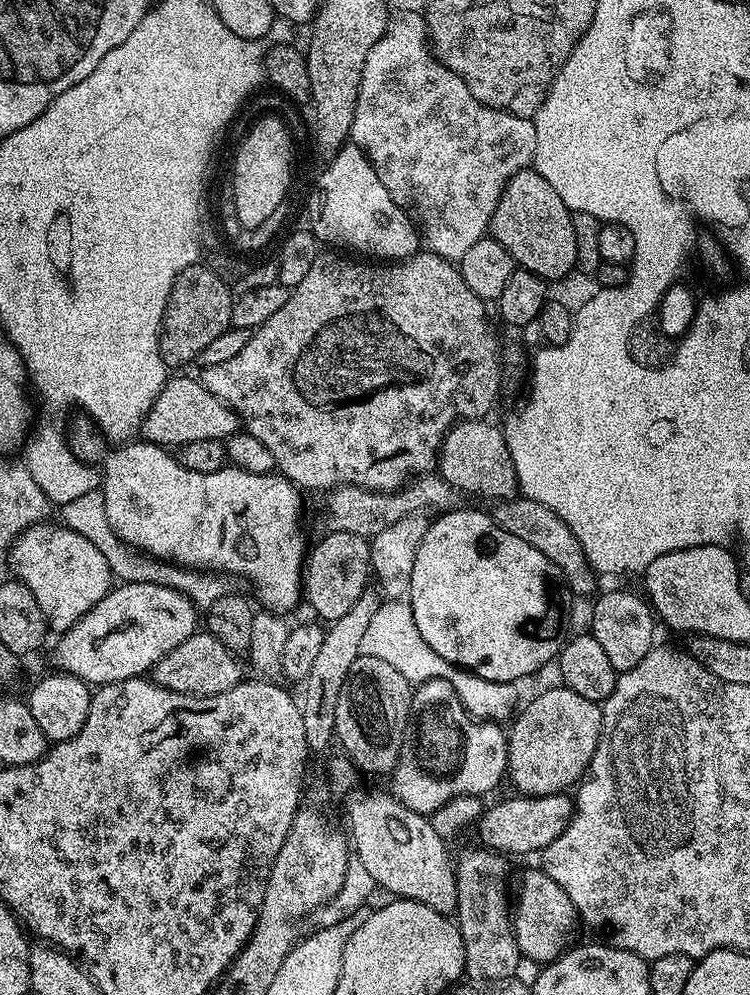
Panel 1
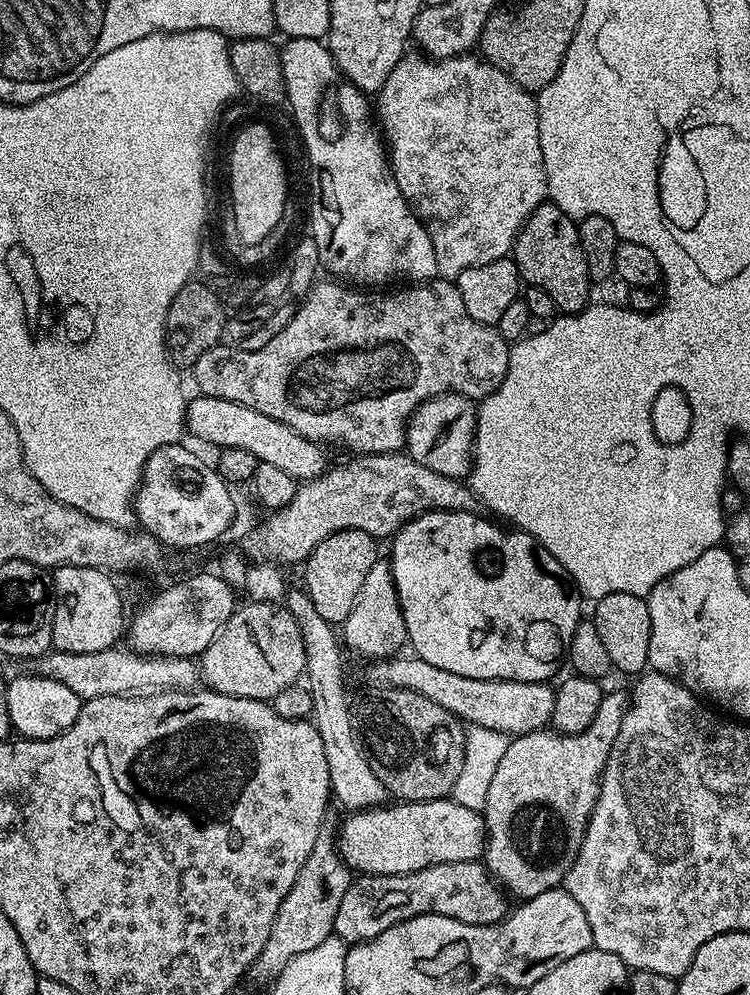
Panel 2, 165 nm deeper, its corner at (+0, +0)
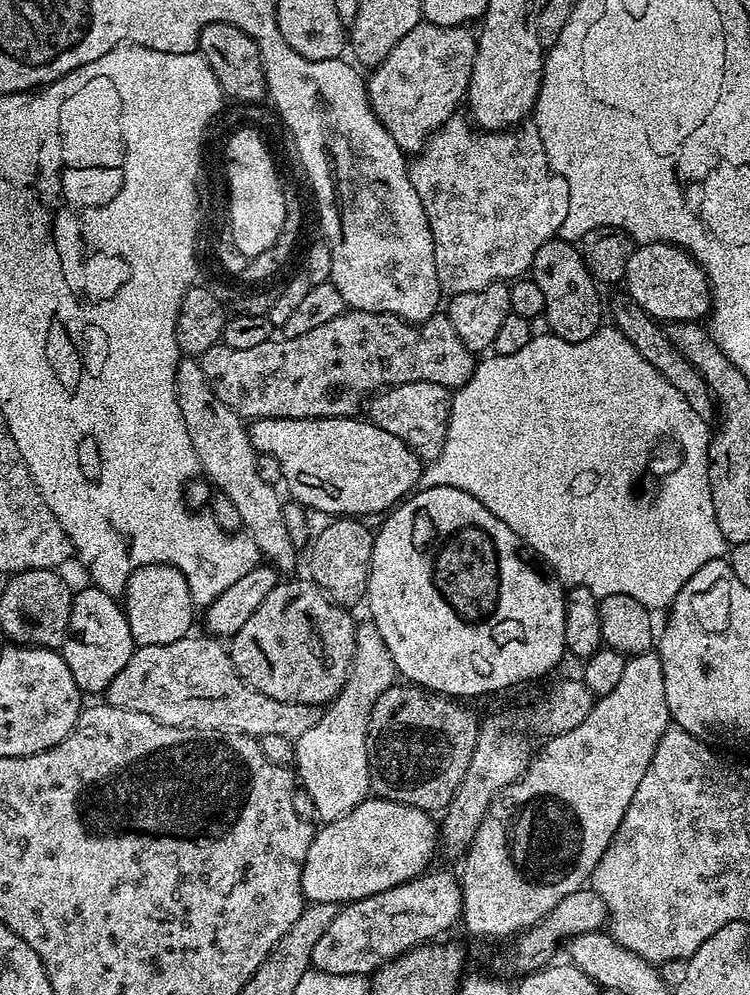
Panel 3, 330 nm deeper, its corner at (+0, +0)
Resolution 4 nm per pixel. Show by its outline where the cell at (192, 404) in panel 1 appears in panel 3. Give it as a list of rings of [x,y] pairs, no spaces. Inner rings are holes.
[[[261,416],[247,429],[257,453],[278,458],[283,483],[288,483],[292,495],[289,497],[313,513],[325,512],[328,518],[369,518],[375,512],[387,513],[417,487],[420,479],[420,457],[367,418]]]

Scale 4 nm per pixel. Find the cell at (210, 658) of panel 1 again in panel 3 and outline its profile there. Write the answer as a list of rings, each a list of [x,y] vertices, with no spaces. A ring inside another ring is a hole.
[[[288,578],[285,582],[277,582],[274,590],[270,590],[270,594],[266,594],[262,606],[258,606],[258,610],[254,610],[254,614],[250,614],[248,621],[242,626],[242,630],[238,630],[230,638],[230,655],[232,665],[238,670],[240,677],[246,681],[251,688],[258,690],[262,694],[266,694],[270,698],[274,698],[278,702],[290,702],[291,704],[315,704],[317,706],[327,705],[335,700],[336,695],[340,693],[344,687],[348,672],[352,668],[352,659],[354,658],[354,650],[356,649],[356,630],[358,627],[357,621],[352,621],[352,616],[347,607],[341,606],[336,601],[331,600],[317,584],[313,584],[311,579],[292,580],[296,578]]]

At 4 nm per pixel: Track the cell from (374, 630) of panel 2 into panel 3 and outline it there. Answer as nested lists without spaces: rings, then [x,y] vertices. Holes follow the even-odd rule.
[[[361,623],[356,630],[356,649],[348,679],[326,711],[294,742],[294,771],[302,792],[312,799],[312,808],[327,822],[342,818],[370,796],[372,779],[368,766],[368,723],[374,702],[397,683],[398,673],[386,642],[375,624]]]

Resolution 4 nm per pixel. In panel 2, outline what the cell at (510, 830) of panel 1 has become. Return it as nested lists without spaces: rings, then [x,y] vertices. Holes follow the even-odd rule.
[[[449,797],[396,802],[349,813],[337,835],[344,863],[363,875],[414,873],[432,865],[481,859],[487,844],[484,817]]]

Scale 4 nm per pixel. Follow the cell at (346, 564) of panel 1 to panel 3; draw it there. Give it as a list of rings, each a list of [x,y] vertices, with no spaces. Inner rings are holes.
[[[336,518],[324,529],[315,533],[310,544],[312,557],[308,560],[310,579],[323,592],[341,606],[353,606],[365,599],[368,591],[368,575],[372,561],[373,529],[367,528],[360,518]]]

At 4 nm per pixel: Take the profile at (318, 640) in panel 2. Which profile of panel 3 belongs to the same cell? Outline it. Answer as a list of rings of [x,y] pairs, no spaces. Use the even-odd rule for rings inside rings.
[[[184,358],[176,367],[176,401],[178,410],[182,410],[182,422],[186,422],[186,430],[190,434],[190,442],[194,442],[194,454],[198,458],[203,475],[210,481],[211,487],[215,491],[226,494],[230,502],[234,502],[238,514],[244,523],[243,531],[258,546],[261,557],[271,564],[280,574],[292,574],[296,568],[296,556],[298,549],[294,542],[290,542],[290,534],[286,531],[286,521],[282,518],[284,504],[277,489],[271,484],[262,482],[262,477],[258,474],[256,457],[258,455],[256,447],[250,442],[248,429],[245,421],[236,415],[214,390],[210,390],[210,382],[206,382],[206,374],[202,374],[202,366],[199,359]]]

